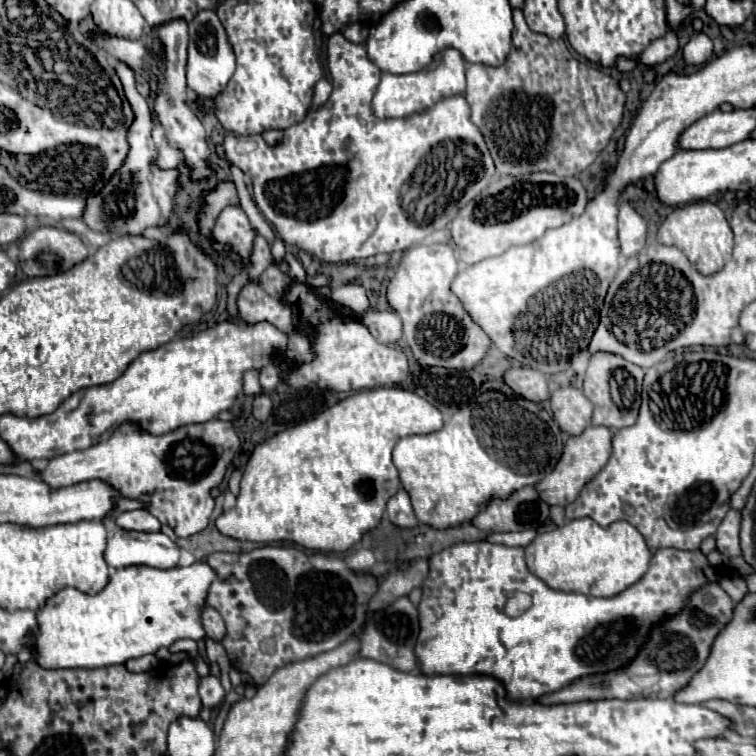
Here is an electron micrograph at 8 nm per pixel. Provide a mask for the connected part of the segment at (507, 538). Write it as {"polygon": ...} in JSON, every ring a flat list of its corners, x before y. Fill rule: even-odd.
{"polygon":[[536,530,524,532,504,532,504,534,488,534,488,542,504,544,504,546,528,546,538,536]]}

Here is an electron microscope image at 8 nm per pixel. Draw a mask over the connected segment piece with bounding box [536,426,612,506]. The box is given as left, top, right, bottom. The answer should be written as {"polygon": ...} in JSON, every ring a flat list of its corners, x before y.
{"polygon":[[588,426,584,430,584,434,572,436,564,446,560,464,556,464,554,472,550,472,544,480,540,480,540,484,536,484,540,498,550,506,554,506,554,504,568,506,570,502,574,502,578,498,584,484,590,482,606,466,610,454,612,454,612,430,610,428]]}

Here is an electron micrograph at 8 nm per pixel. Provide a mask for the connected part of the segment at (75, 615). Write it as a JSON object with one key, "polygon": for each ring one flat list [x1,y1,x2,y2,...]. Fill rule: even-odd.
{"polygon":[[196,560,192,566,176,566,170,570,152,566,120,568,110,574,106,588,94,596,76,588,64,588,54,598,50,598,42,610,38,610,40,636,34,640,38,646,36,660,38,664,44,664,44,668,102,668,154,654,158,648,168,648,182,638,200,640,206,636,200,614,206,606,208,586,214,580,216,572,204,560]]}

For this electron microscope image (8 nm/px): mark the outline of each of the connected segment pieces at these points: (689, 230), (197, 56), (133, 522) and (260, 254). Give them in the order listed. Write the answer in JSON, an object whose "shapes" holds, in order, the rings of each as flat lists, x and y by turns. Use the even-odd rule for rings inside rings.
{"shapes":[[[706,200,686,204,670,212,662,222,662,226,658,228,656,238,660,244,668,244,668,246,674,244,676,248,680,248,690,260,690,264,704,276,722,270,726,260,732,256,732,246,734,246,734,236,724,212,716,204]],[[204,10,196,14,196,18,190,22,190,46,188,46,188,88,194,90,202,98,214,100,228,84,228,80,234,74,236,62,234,62,234,50,228,42,224,26,218,22,218,16,214,10]],[[132,510,132,512,120,512,116,516,116,524,124,530,136,530,136,532,158,532,160,522,154,518,148,510]],[[256,236,254,238,254,250,248,258,248,266,244,266,248,270,248,276,252,280,258,280,258,276,268,268,268,264,272,264,272,254,270,254,270,246,266,242,264,236]]]}

